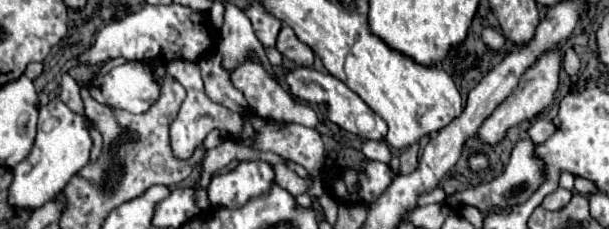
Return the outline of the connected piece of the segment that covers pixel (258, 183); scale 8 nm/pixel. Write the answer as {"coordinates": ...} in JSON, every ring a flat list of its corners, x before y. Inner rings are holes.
{"coordinates":[[243,161,235,171,213,177,209,201,215,207,241,207,249,199,269,191,273,177,273,167,269,163]]}

